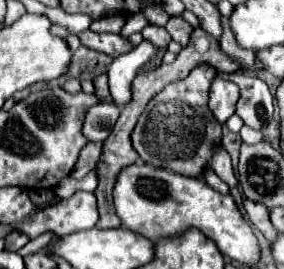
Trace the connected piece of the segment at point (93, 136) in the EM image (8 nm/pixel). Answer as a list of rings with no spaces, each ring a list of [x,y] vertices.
[[[99,102],[91,106],[83,120],[83,128],[81,128],[83,136],[89,142],[103,142],[111,134],[119,118],[119,112],[121,110],[115,104],[107,104],[107,102]]]

